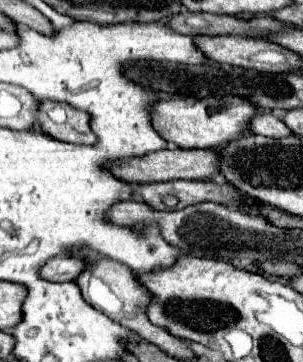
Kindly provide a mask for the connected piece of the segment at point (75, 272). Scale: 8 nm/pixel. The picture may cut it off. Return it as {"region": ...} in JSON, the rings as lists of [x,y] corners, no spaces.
{"region":[[[62,256],[58,260],[50,260],[42,268],[42,276],[52,282],[68,282],[76,280],[84,270],[88,268],[88,262],[78,256]]]}

